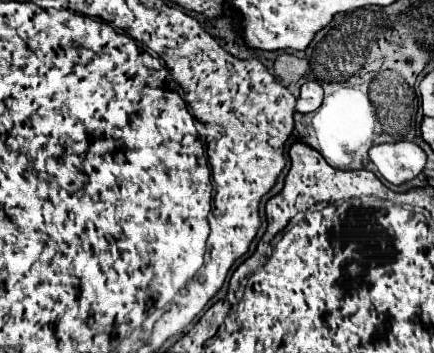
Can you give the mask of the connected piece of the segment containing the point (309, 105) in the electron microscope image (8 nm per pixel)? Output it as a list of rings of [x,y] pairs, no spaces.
[[[307,81],[301,87],[301,97],[297,99],[295,111],[303,113],[303,115],[311,113],[311,111],[321,107],[321,101],[323,101],[323,89],[321,89],[321,85],[317,81]]]

